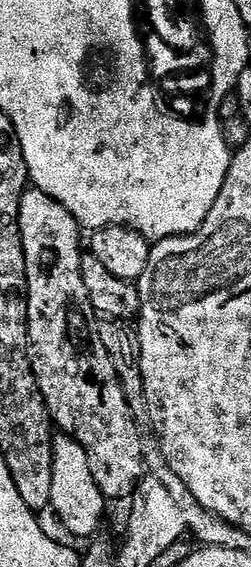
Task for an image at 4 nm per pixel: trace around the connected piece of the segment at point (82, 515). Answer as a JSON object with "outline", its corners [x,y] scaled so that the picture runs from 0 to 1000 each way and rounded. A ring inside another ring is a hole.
{"outline":[[[239,767],[211,776],[215,852],[199,857],[203,903],[239,910],[239,919],[303,947],[363,951],[386,945],[398,924],[414,919],[414,889],[422,878],[375,845],[375,831],[359,831],[359,810],[347,792],[331,792],[295,772]]]}

